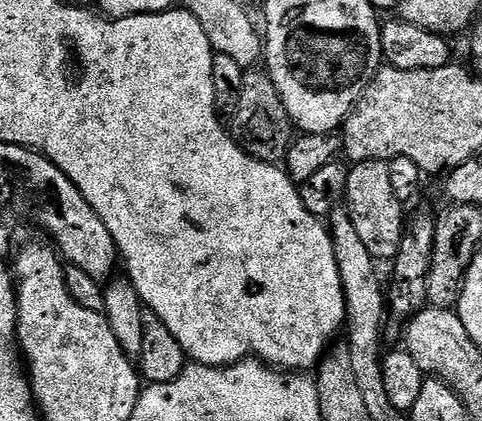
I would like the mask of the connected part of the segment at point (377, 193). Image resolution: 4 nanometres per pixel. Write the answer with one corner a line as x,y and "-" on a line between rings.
361,160
350,165
345,207
351,213
357,234
361,242
365,242
369,254
379,262
393,261
404,235
405,204
397,198
397,194
393,194
393,178
389,174
388,161

